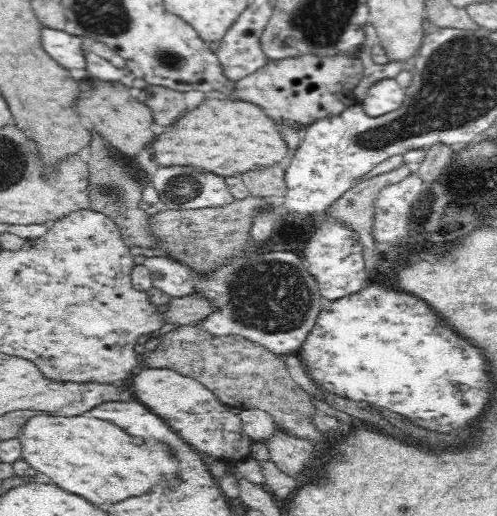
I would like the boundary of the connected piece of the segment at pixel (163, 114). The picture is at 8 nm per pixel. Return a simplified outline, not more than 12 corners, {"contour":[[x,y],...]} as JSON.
{"contour":[[149,85],[137,100],[163,127],[185,111],[185,95]]}

